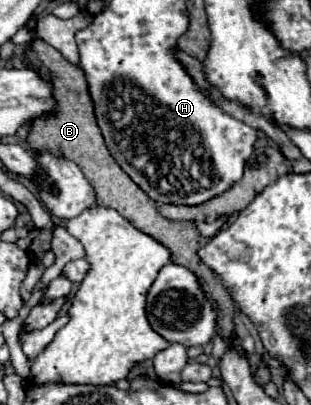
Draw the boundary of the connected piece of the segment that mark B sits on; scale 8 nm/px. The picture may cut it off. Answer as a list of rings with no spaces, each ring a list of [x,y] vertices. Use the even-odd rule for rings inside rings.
[[[35,39],[29,45],[25,61],[27,61],[29,67],[35,65],[37,71],[55,85],[55,99],[57,99],[55,115],[41,117],[41,119],[33,121],[33,125],[29,129],[29,137],[27,137],[27,143],[29,143],[31,151],[33,153],[49,151],[49,153],[55,153],[55,157],[67,157],[67,159],[71,159],[75,165],[79,165],[79,169],[83,171],[83,175],[87,177],[87,181],[95,187],[97,203],[99,205],[115,209],[133,227],[137,227],[139,231],[147,233],[149,237],[153,237],[161,245],[165,245],[171,251],[171,261],[173,263],[191,269],[191,273],[195,273],[195,277],[197,277],[203,293],[207,293],[207,299],[211,301],[211,305],[213,305],[213,309],[217,313],[217,333],[225,339],[227,347],[231,347],[233,339],[235,339],[235,327],[233,327],[235,305],[233,305],[227,289],[219,283],[219,279],[197,257],[197,249],[203,247],[205,239],[203,237],[193,237],[193,235],[199,235],[199,231],[195,229],[195,225],[189,223],[189,221],[181,221],[179,223],[179,221],[165,219],[157,211],[157,203],[151,201],[127,177],[127,173],[123,173],[123,169],[111,157],[111,153],[109,153],[109,149],[107,149],[107,145],[103,141],[103,135],[99,133],[97,121],[95,121],[93,101],[91,101],[91,95],[89,95],[89,85],[87,85],[85,73],[77,65],[69,63],[57,49],[53,49],[49,43],[45,43],[41,39]]]

